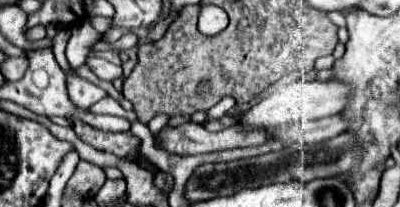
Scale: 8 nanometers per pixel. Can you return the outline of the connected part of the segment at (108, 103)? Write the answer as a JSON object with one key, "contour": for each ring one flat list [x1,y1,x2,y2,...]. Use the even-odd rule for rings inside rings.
{"contour":[[107,96,107,98,99,100,97,104,93,104,93,106,91,106,91,110,93,110,93,112,97,112,97,114,123,116,123,118,127,118,129,122,133,122,133,120,135,120,135,114,133,114,133,112,129,112,129,110,123,110,123,108,119,106,119,102,117,102,117,100,113,100,111,96]]}

